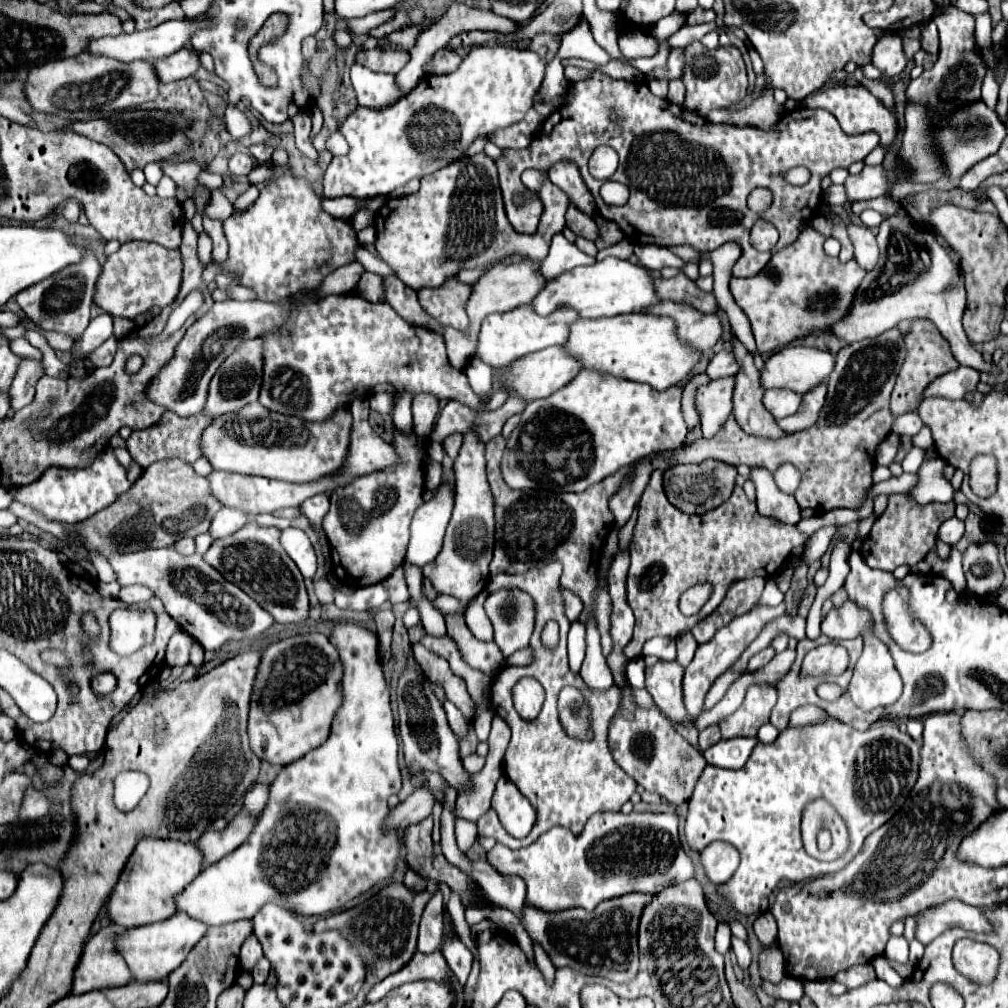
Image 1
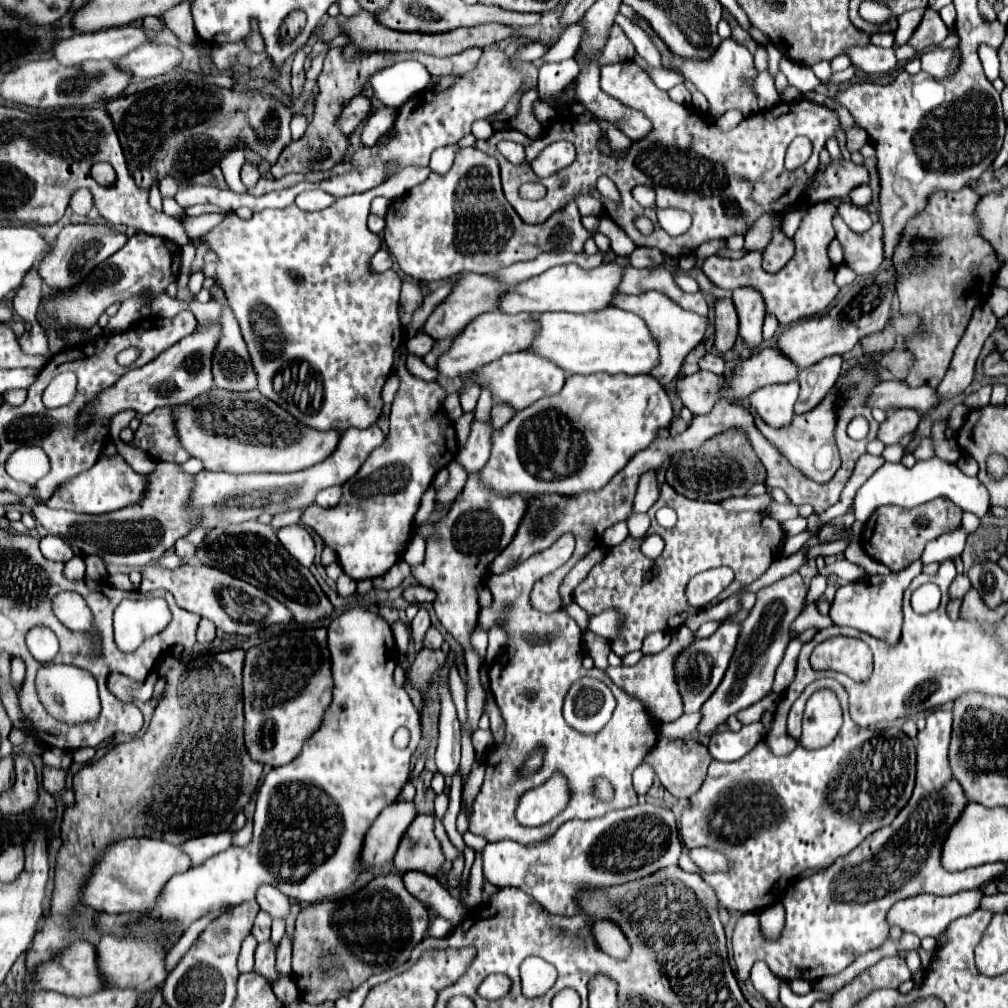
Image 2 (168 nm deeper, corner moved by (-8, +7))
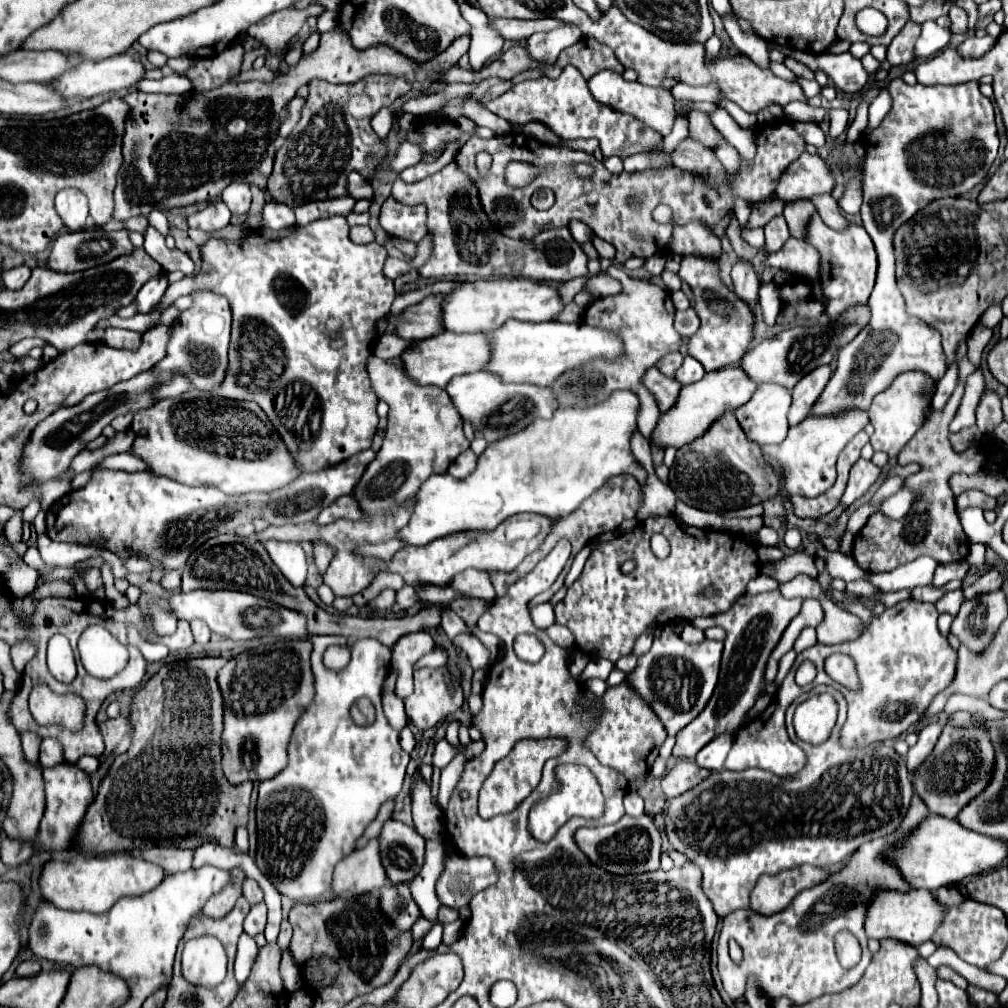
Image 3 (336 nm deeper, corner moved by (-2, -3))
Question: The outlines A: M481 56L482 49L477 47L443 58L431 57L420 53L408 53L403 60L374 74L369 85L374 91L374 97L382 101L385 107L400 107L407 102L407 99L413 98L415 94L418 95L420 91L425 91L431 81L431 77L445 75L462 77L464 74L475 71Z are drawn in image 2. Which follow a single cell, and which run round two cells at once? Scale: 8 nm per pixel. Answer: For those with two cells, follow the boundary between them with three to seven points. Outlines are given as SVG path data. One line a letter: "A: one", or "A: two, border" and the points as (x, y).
A: two, border (405, 57), (417, 60), (432, 76)

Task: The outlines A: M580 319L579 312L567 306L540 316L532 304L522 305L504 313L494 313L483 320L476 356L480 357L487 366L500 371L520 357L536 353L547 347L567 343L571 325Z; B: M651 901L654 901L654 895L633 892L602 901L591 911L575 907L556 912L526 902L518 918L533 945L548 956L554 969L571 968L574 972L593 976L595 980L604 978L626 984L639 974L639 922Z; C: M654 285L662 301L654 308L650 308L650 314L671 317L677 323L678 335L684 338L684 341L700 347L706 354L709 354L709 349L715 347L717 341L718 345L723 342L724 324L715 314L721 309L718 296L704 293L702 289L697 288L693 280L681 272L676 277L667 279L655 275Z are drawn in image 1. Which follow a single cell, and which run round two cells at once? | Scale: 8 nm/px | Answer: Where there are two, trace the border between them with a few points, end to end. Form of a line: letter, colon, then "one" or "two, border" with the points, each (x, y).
A: one
B: one
C: two, border (662, 300), (681, 301), (694, 305), (703, 312), (714, 313)

